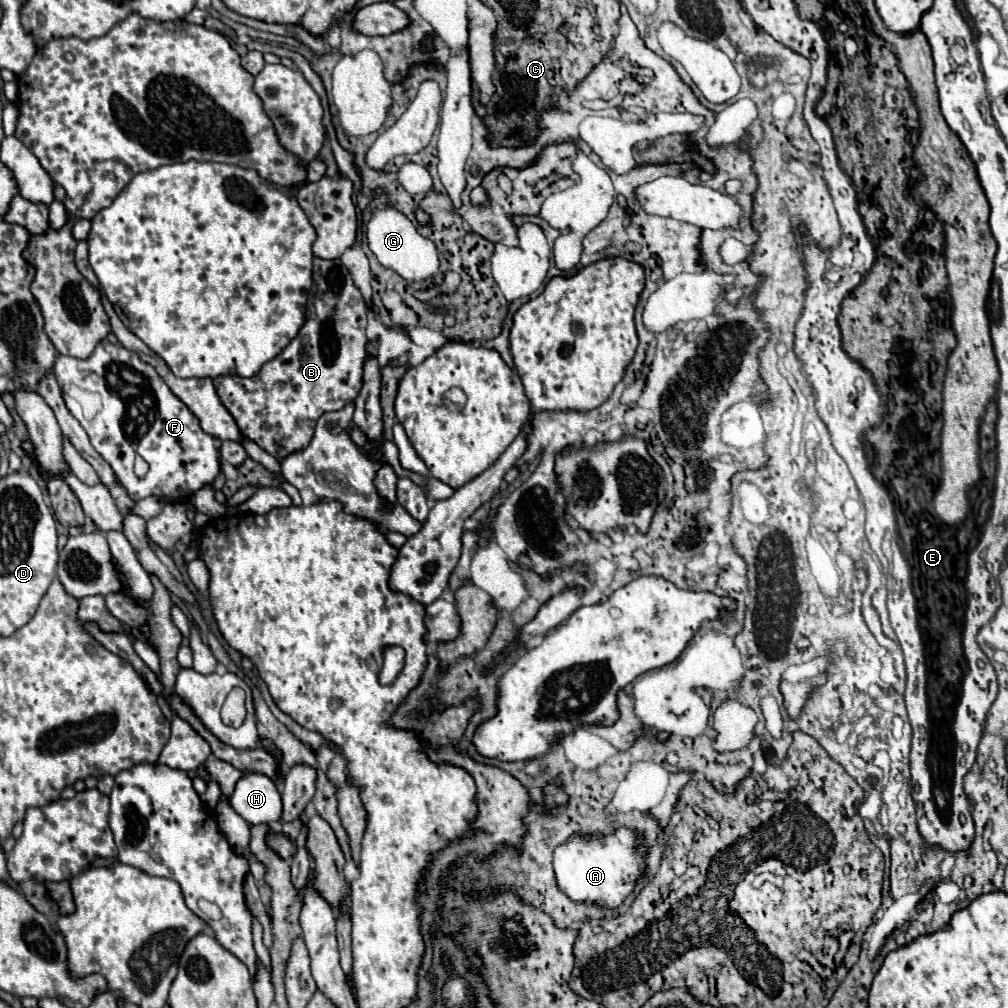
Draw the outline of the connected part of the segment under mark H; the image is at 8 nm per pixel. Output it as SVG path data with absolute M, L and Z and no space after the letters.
M248 773L236 783L230 797L221 795L220 799L230 803L230 807L250 825L272 823L282 815L282 799L274 781L260 773Z

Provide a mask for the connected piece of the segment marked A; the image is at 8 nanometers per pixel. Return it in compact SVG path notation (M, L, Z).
M620 827L612 831L610 835L592 835L592 837L570 835L566 843L554 849L554 855L552 855L556 885L570 901L578 901L586 905L600 905L604 909L618 909L626 901L626 897L634 893L636 881L642 875L642 867L644 867L644 857L640 853L642 849L644 849L642 833L636 833L630 827Z

